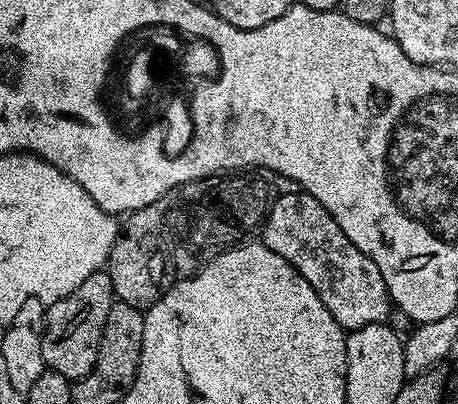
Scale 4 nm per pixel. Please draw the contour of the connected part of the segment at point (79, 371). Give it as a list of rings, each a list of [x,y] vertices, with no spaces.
[[[101,270],[90,274],[78,290],[66,294],[66,298],[47,305],[48,317],[42,327],[42,358],[51,371],[75,382],[92,372],[98,358],[98,346],[102,342],[102,330],[106,326],[106,314],[114,302],[112,283],[107,271]]]

